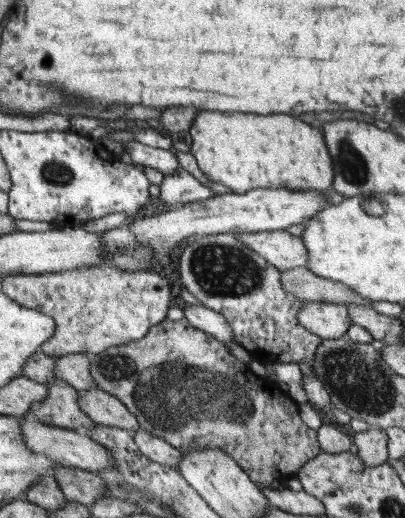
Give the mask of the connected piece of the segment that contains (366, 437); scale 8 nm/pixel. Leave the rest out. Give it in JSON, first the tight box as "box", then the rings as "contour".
{"box":[352,428,388,466],"contour":[[[366,428],[366,432],[358,432],[352,438],[354,454],[366,464],[366,466],[380,466],[388,462],[388,436],[386,430],[378,428]]]}

